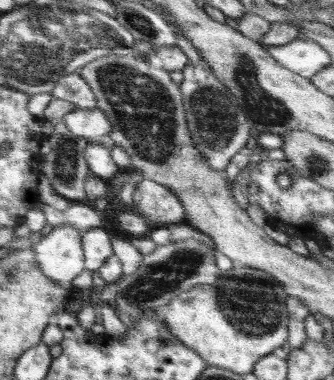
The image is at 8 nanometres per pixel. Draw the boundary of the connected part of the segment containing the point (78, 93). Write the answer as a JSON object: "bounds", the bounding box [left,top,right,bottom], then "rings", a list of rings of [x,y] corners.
{"bounds":[51,71,97,109],"rings":[[[80,71],[70,73],[70,75],[62,74],[62,77],[51,91],[51,94],[56,99],[71,101],[80,109],[94,109],[97,107],[94,94],[90,86],[80,76]]]}

